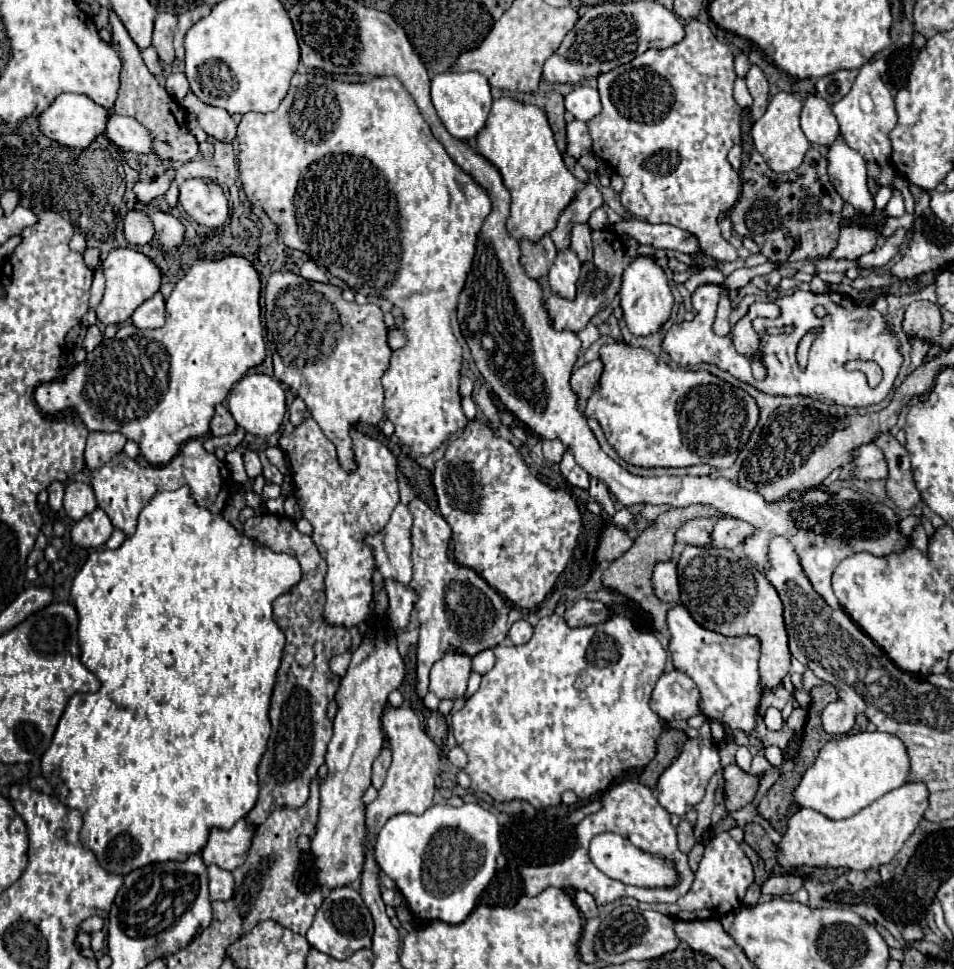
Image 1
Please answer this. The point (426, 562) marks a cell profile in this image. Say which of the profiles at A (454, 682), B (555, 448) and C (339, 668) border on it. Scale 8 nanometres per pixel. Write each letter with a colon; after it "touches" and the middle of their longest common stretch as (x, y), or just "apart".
A: touches (442, 657)
B: apart
C: apart

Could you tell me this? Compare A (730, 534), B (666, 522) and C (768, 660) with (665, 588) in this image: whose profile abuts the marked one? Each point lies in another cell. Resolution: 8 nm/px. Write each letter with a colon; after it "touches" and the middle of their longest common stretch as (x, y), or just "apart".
A: apart
B: touches (652, 585)
C: touches (678, 580)

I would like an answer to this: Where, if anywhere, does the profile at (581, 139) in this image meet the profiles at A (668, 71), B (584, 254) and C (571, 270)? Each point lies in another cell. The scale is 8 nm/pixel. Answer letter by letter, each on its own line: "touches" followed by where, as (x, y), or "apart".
A: touches (590, 136)
B: apart
C: apart

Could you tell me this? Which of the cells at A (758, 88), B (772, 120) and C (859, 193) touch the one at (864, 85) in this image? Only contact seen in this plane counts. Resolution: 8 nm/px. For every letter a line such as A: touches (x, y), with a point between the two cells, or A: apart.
A: apart
B: apart
C: touches (852, 149)

